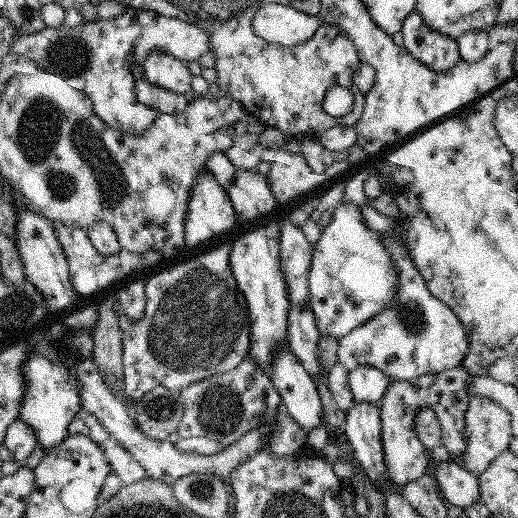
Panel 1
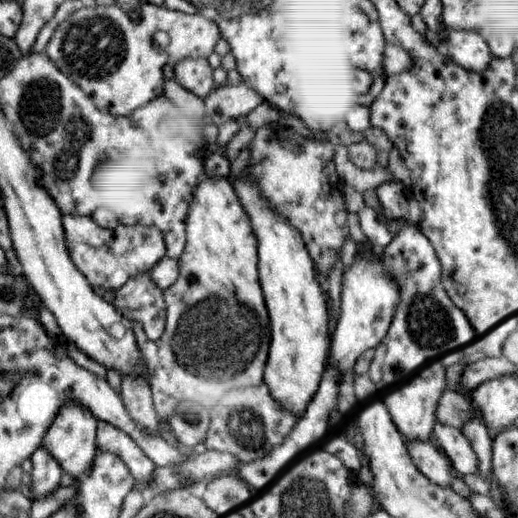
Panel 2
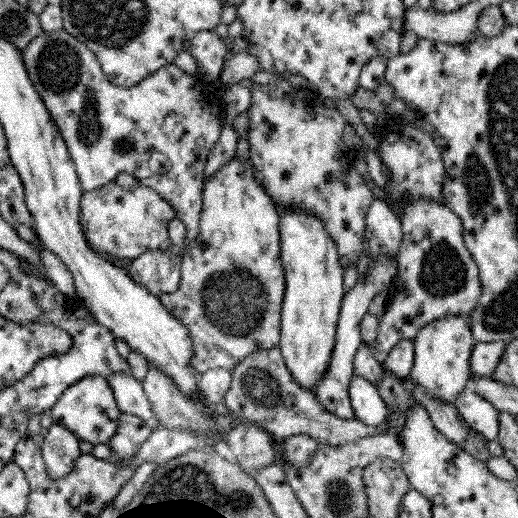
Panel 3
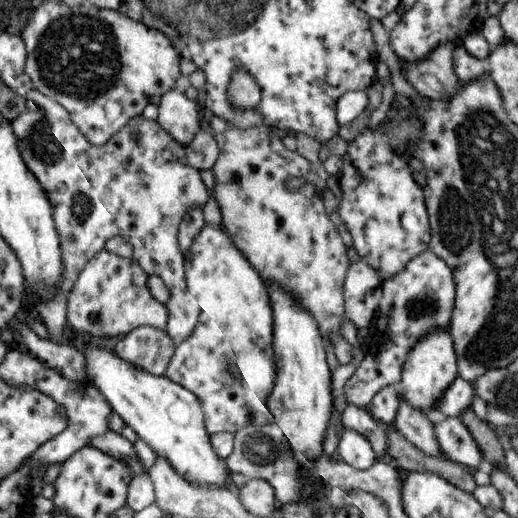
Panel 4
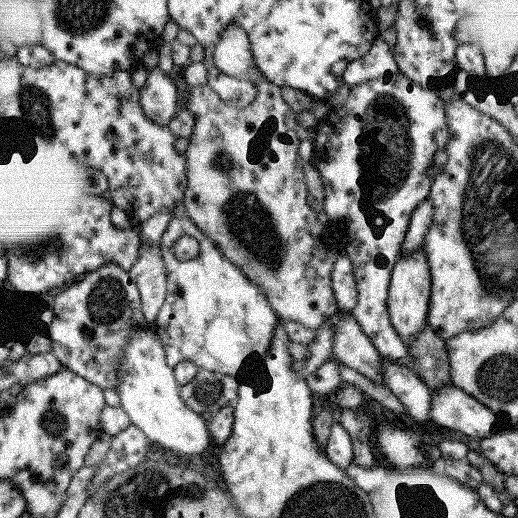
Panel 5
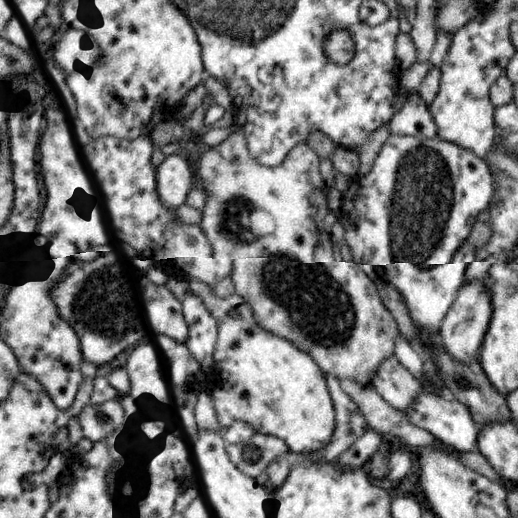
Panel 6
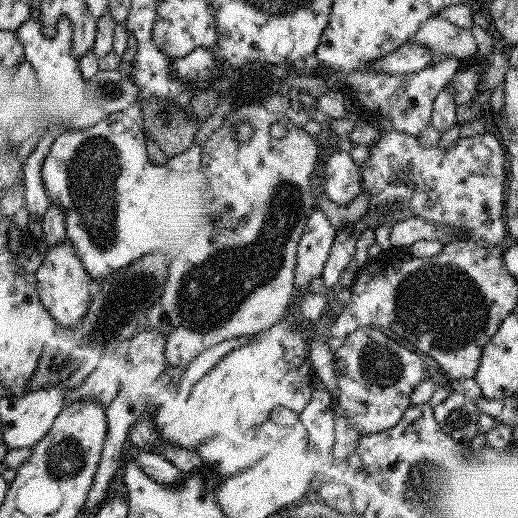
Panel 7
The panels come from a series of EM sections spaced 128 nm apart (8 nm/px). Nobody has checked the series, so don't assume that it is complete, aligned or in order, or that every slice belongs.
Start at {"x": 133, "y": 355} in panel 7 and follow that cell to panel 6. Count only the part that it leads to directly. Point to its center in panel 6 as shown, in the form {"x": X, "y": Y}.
{"x": 392, "y": 381}

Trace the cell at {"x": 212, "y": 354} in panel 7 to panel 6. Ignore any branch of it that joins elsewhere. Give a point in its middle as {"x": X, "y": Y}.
{"x": 350, "y": 425}

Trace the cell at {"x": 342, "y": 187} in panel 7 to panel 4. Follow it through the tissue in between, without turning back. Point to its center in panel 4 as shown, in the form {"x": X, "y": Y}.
{"x": 178, "y": 116}

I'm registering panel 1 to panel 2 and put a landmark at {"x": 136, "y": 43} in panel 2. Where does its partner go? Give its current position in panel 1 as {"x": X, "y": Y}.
{"x": 115, "y": 48}

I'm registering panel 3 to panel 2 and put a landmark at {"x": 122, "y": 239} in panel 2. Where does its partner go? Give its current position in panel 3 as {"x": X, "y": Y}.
{"x": 135, "y": 202}

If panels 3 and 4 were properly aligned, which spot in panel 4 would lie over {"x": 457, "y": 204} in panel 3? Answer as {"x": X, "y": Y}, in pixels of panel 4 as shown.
{"x": 432, "y": 241}

